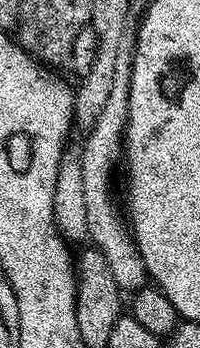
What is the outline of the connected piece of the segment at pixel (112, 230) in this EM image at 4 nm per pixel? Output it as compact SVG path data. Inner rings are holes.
M123 49L120 57L116 57L116 74L112 76L112 89L108 93L108 101L96 117L96 125L85 136L86 144L80 150L82 172L84 173L84 202L88 209L88 239L94 247L102 251L116 285L122 293L133 293L147 286L146 266L134 244L134 236L130 234L127 220L123 212L114 204L114 195L110 192L110 174L114 166L119 166L124 155L124 136L128 121L128 93L130 92L130 60L129 50Z

